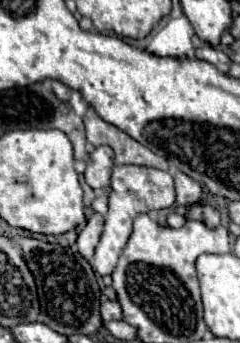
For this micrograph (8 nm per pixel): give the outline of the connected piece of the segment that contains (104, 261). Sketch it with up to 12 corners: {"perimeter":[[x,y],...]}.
{"perimeter":[[116,166],[92,268],[112,274],[132,220],[174,204],[174,178]]}

